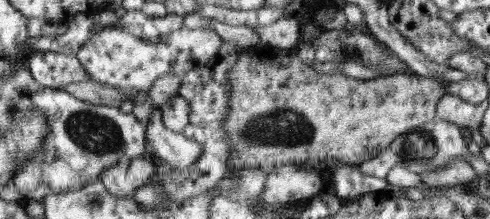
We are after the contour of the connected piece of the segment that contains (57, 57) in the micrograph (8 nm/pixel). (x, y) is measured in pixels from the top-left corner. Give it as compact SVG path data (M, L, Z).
M39 51L32 53L28 61L35 81L47 88L62 89L63 85L69 83L90 80L77 54Z

